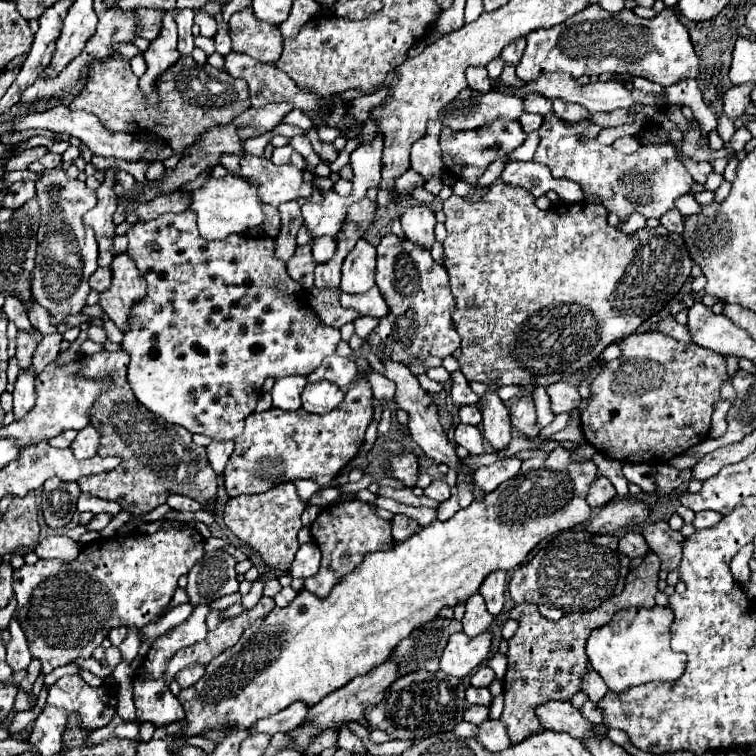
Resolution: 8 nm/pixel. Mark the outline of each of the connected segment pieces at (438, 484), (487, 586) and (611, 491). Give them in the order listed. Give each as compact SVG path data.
M437 479L437 481L433 481L433 483L425 489L425 495L431 497L431 499L435 499L437 503L443 503L443 501L449 499L449 485L447 485L443 479Z
M493 571L491 575L485 577L485 581L479 587L479 593L483 595L483 599L487 603L487 611L491 615L499 615L501 609L503 609L505 581L507 581L507 573L505 571Z
M599 477L597 483L593 483L593 487L589 489L587 503L589 503L589 507L593 507L593 509L601 509L601 507L607 505L615 495L617 495L617 491L615 491L615 487L611 485L611 481L609 481L607 477Z

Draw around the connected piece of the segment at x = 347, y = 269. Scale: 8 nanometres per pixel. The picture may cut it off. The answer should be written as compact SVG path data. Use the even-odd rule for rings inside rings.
M361 239L345 257L341 269L341 289L345 293L365 293L375 285L375 247Z

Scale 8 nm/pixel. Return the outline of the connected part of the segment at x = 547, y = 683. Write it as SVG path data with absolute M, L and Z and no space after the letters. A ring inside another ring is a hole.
M647 553L643 563L637 569L633 569L625 579L623 593L615 595L613 599L607 599L605 603L601 603L601 607L593 611L565 613L559 621L549 621L543 615L539 615L537 605L533 603L521 603L511 609L509 615L511 619L519 621L519 627L515 635L509 639L509 651L507 651L509 667L503 679L505 709L501 721L505 723L513 743L519 743L521 739L541 731L541 725L537 723L535 707L547 701L569 701L579 691L581 675L585 673L585 665L587 665L585 641L593 629L609 623L619 609L655 605L655 593L659 581L657 575L659 575L659 559L657 555Z

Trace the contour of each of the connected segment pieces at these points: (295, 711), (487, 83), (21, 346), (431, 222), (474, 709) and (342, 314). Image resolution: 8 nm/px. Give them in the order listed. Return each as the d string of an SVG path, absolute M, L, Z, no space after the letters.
M293 703L289 705L287 709L279 711L277 715L269 717L269 719L261 719L253 725L251 733L259 731L259 733L269 733L269 735L275 735L275 733L289 733L293 731L295 727L301 727L305 715L309 711L309 705L303 705L303 703Z
M469 67L467 71L467 81L469 81L469 89L477 91L477 93L487 93L491 91L491 79L487 75L487 69L483 67Z
M19 331L17 333L17 361L19 361L19 367L21 369L27 369L31 365L31 355L37 347L37 339L33 333L29 331Z
M407 207L401 215L401 227L407 239L423 249L435 243L435 213L429 207Z
M467 705L465 721L473 723L473 725L481 725L487 719L489 719L489 707L487 705Z
M311 287L307 293L309 305L317 311L319 319L335 329L341 329L345 323L353 323L355 319L361 317L355 309L341 307L339 303L341 293L343 293L341 289L319 289L319 287Z

